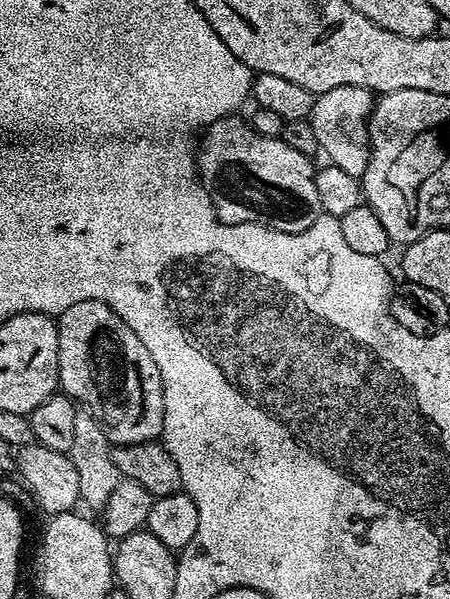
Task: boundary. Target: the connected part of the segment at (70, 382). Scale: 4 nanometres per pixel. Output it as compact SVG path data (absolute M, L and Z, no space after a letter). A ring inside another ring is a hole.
M82 301L81 303L73 303L73 307L69 307L63 313L58 314L57 324L59 326L59 383L62 392L80 406L90 409L91 414L106 429L108 439L115 445L132 445L133 443L156 440L163 432L163 380L161 379L161 371L157 371L157 363L153 363L153 355L149 355L149 351L145 351L145 343L141 343L141 339L137 339L137 335L133 335L129 323L120 319L105 303Z

